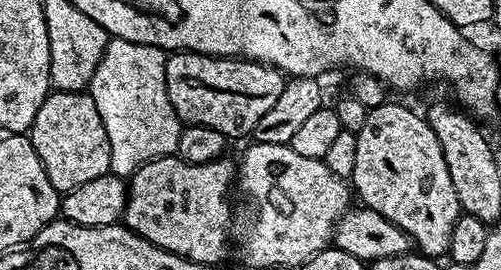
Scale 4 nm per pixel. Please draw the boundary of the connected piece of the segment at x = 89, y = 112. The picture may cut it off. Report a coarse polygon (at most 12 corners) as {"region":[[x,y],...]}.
{"region":[[50,92],[27,136],[58,194],[110,172],[88,92]]}

